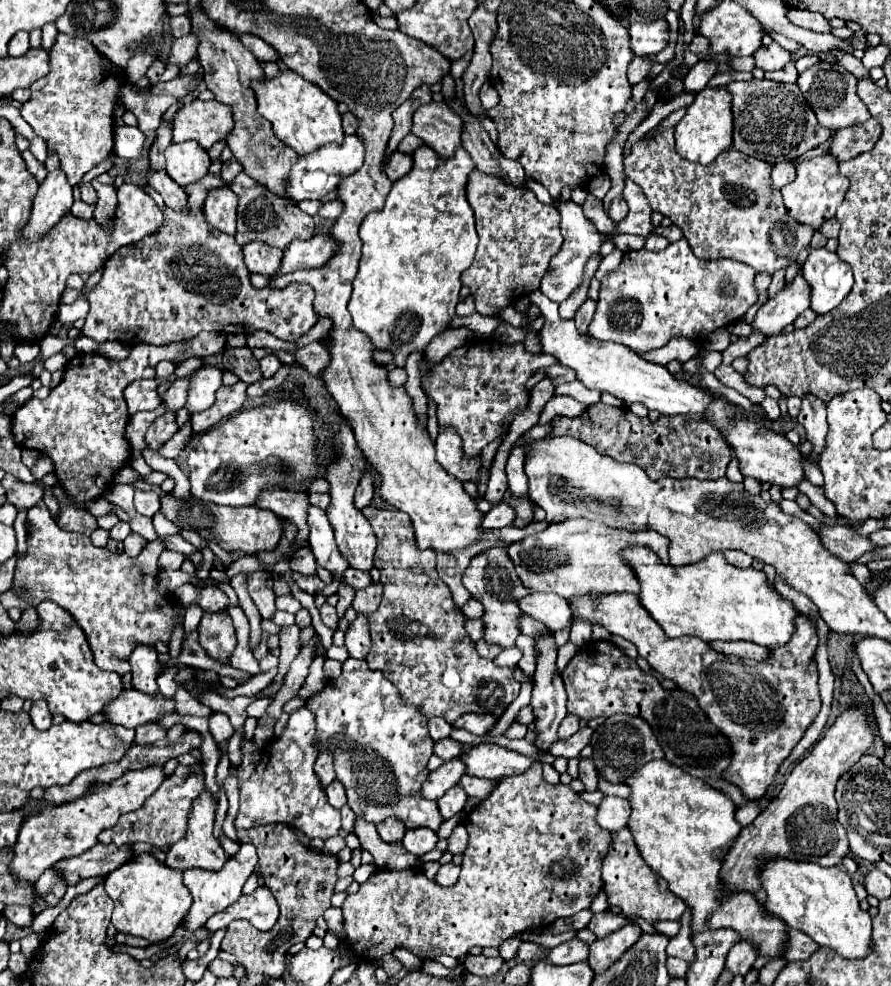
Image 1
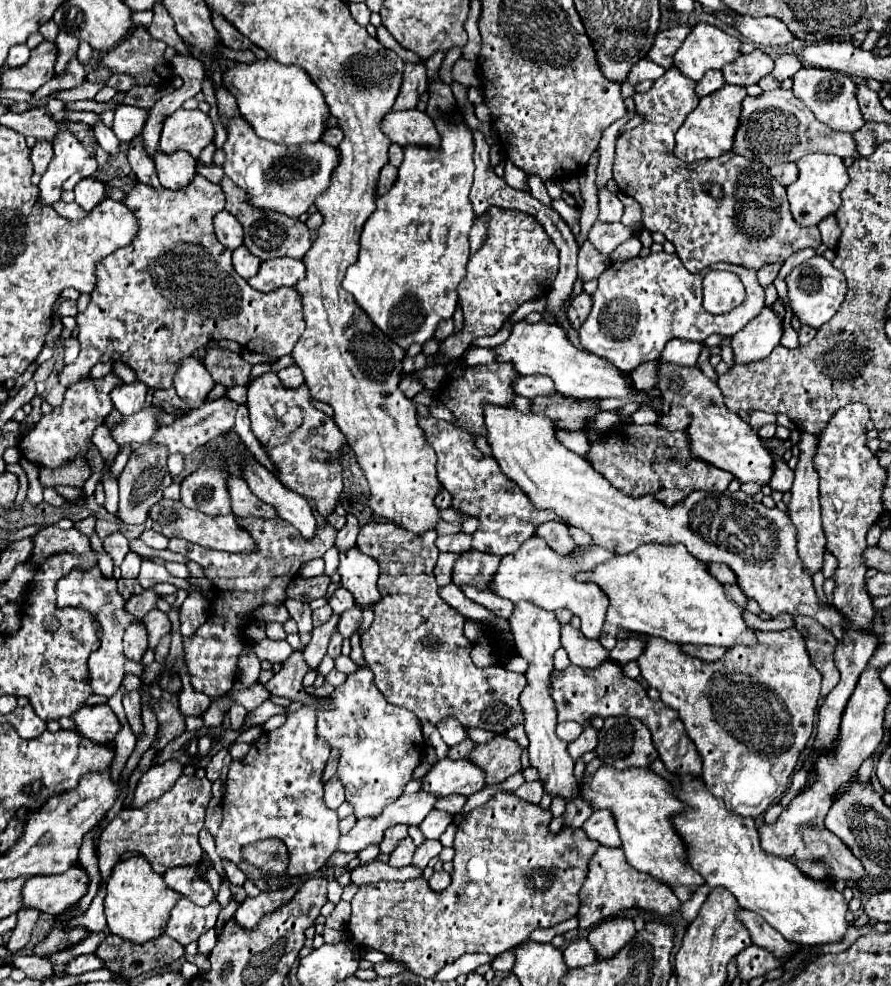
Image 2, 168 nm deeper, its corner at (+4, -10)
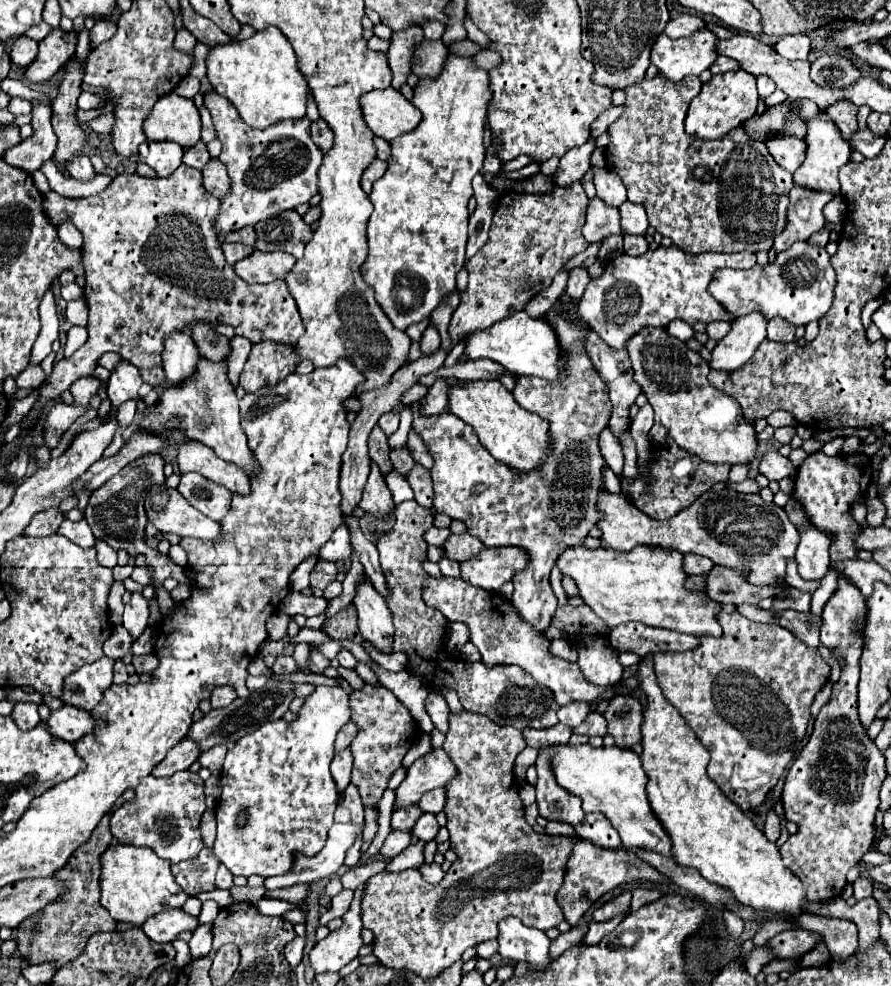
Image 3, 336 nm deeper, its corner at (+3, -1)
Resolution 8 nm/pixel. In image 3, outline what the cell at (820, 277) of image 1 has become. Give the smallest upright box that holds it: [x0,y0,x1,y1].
[708,242,836,324]

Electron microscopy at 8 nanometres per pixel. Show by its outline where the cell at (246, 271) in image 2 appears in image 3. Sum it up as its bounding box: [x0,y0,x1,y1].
[222,244,254,264]

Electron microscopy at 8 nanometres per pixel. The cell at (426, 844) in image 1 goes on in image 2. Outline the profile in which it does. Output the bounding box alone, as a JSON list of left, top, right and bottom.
[389,837,415,867]

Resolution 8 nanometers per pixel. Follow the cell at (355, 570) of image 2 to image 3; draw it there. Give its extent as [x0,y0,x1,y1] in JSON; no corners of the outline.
[354,576,392,652]

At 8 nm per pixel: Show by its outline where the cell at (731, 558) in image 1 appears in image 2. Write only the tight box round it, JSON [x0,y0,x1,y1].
[707,563,737,583]

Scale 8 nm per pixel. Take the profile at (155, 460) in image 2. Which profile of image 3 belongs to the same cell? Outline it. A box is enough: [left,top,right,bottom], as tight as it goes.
[86,454,192,586]

